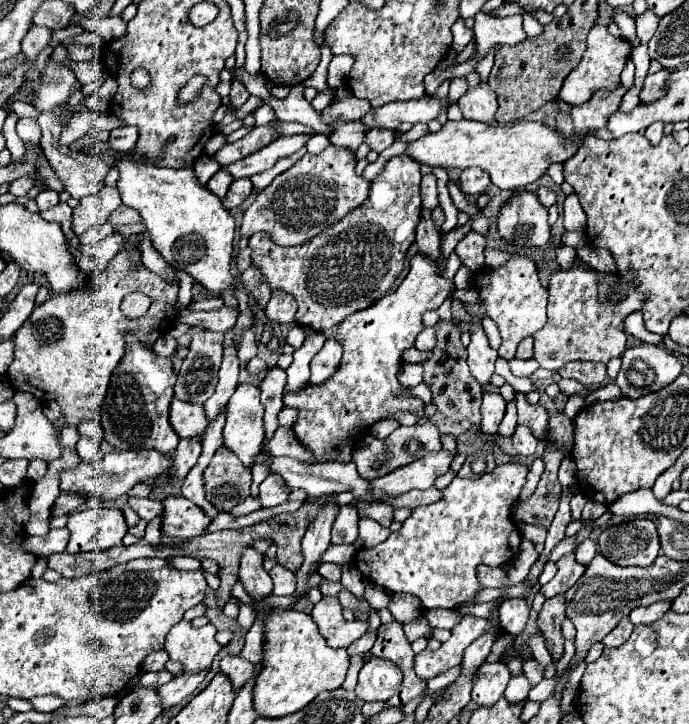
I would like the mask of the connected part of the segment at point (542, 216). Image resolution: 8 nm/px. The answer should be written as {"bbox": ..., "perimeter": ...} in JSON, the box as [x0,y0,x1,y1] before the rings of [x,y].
{"bbox":[498,193,550,245],"perimeter":[[[514,193],[498,213],[498,233],[516,245],[544,245],[550,239],[548,211],[536,193]]]}

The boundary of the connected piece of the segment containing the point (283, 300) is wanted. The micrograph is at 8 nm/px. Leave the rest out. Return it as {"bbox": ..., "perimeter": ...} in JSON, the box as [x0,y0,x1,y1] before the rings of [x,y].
{"bbox":[266,291,298,325],"perimeter":[[[272,291],[270,301],[266,303],[266,317],[276,321],[276,323],[286,323],[286,325],[294,325],[294,313],[296,313],[298,305],[294,301],[294,297],[286,291]]]}

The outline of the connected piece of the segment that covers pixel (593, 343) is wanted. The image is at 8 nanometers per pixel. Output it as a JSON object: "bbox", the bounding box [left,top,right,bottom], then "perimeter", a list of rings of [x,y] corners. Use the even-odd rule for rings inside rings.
{"bbox":[534,263,646,371],"perimeter":[[[572,263],[570,269],[556,269],[548,279],[548,321],[534,333],[534,359],[540,367],[558,371],[568,361],[598,361],[608,363],[626,351],[626,331],[624,319],[630,313],[642,309],[646,293],[640,289],[622,291],[624,283],[634,281],[634,271],[626,275],[616,273],[616,283],[606,295],[604,303],[598,293],[598,271],[584,267],[582,263]]]}

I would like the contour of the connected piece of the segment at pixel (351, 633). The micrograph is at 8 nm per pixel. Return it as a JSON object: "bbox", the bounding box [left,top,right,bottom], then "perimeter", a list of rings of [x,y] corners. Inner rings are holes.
{"bbox":[312,597,368,649],"perimeter":[[[322,597],[312,609],[312,619],[326,643],[334,649],[350,647],[368,631],[368,621],[346,621],[342,617],[342,605],[336,597]]]}

